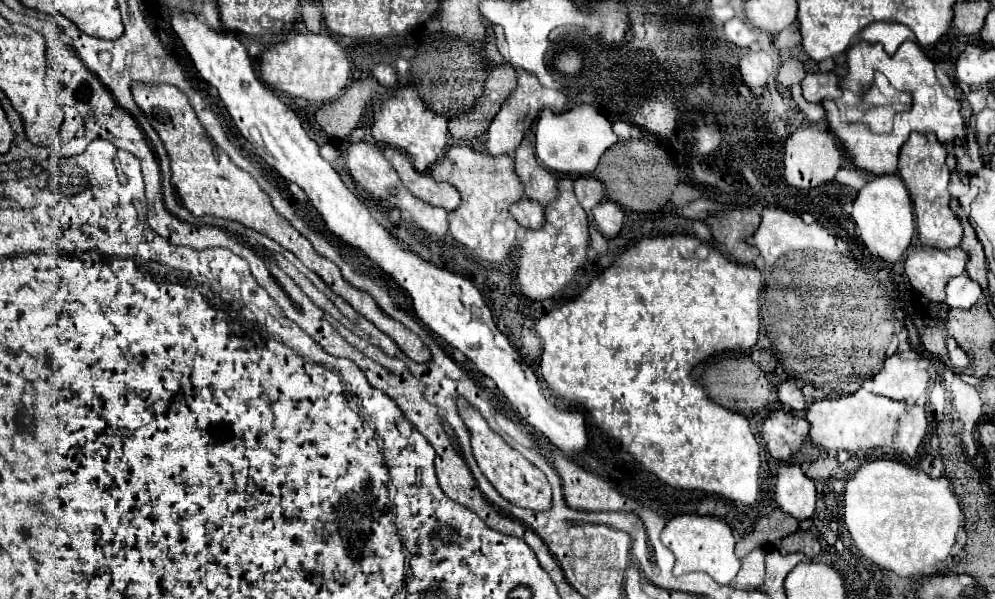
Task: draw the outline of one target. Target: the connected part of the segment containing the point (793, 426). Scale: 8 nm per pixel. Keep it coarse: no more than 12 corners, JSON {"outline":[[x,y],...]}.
{"outline":[[772,411],[762,437],[774,459],[790,459],[808,437],[808,421]]}

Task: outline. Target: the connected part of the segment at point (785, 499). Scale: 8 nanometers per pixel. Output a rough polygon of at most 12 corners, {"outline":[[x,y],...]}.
{"outline":[[782,463],[776,503],[798,521],[816,505],[814,481],[800,465]]}

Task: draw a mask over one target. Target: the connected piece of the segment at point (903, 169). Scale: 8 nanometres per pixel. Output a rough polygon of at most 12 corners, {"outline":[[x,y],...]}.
{"outline":[[932,137],[902,145],[898,173],[912,197],[918,239],[956,247],[946,149]]}

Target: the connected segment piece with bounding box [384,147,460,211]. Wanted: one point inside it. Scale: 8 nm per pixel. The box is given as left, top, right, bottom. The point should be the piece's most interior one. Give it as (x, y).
(422, 185)

